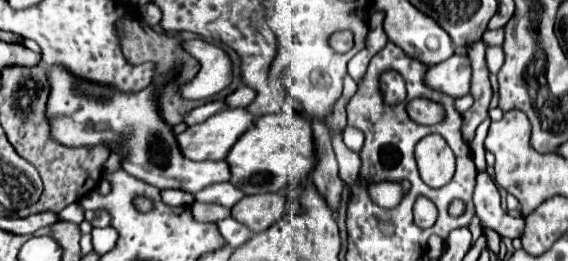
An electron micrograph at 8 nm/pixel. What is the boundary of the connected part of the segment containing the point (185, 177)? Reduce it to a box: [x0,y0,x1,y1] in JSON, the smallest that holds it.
[47,68,229,192]

